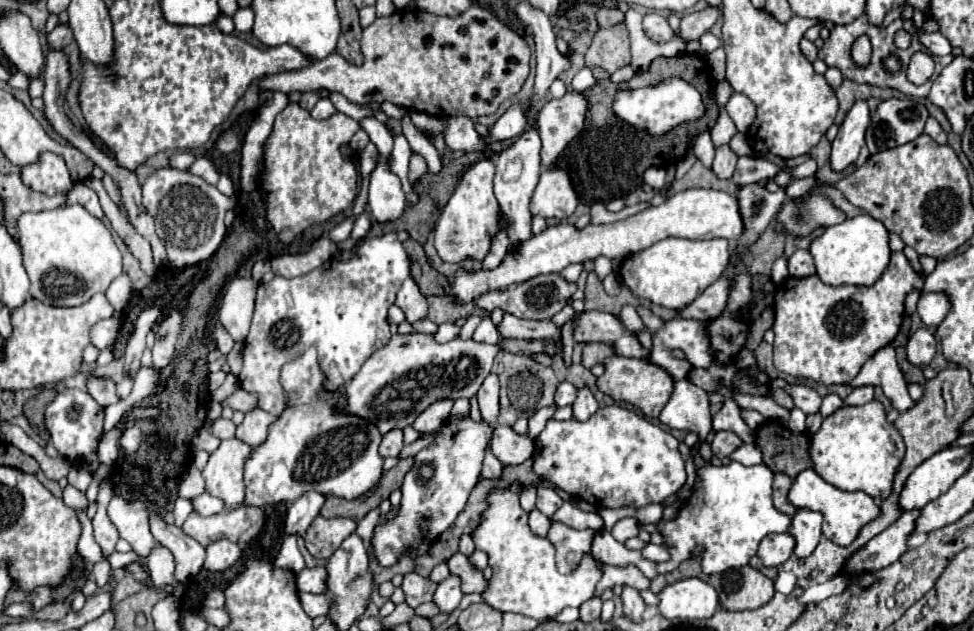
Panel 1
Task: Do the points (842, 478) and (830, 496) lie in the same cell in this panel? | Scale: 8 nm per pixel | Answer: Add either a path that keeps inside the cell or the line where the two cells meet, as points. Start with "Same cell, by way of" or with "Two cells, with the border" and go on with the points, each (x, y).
Two cells, with the border (813, 468), (826, 483), (830, 483), (830, 485), (834, 485), (834, 487), (842, 491), (863, 491), (870, 495), (872, 499), (875, 499), (875, 501)

